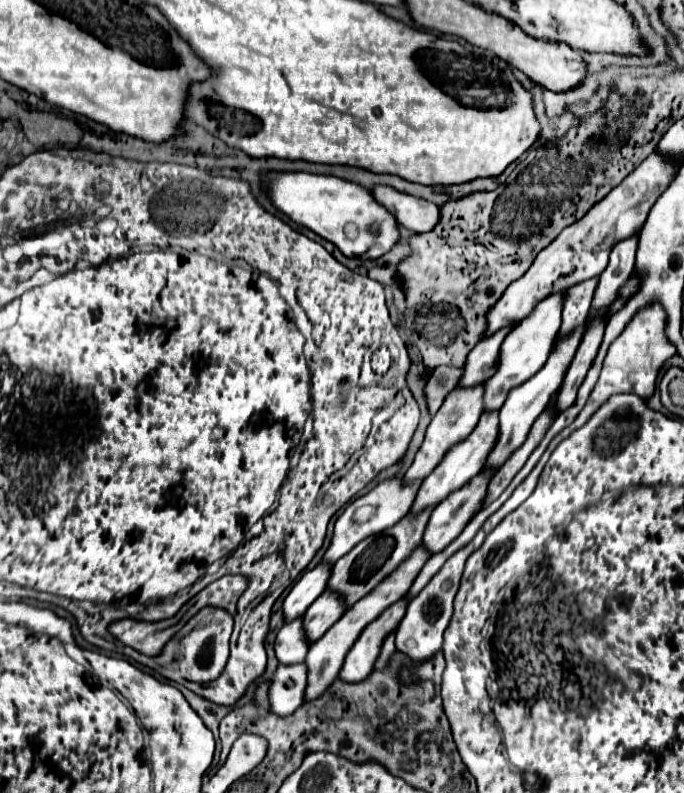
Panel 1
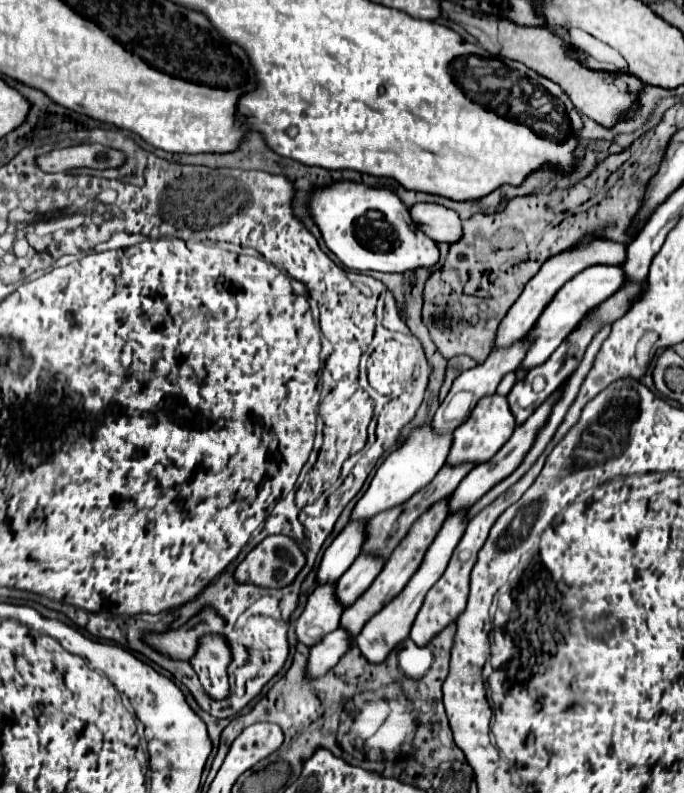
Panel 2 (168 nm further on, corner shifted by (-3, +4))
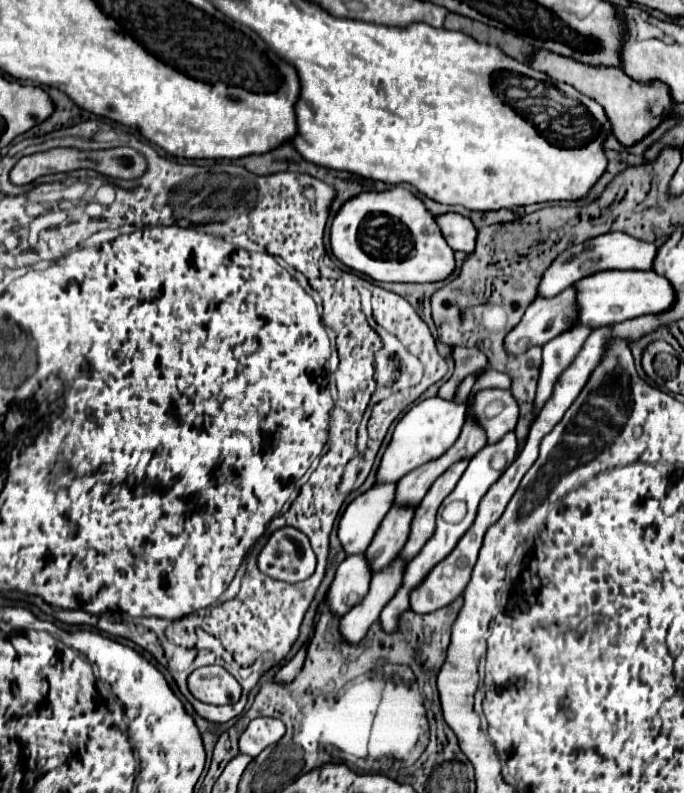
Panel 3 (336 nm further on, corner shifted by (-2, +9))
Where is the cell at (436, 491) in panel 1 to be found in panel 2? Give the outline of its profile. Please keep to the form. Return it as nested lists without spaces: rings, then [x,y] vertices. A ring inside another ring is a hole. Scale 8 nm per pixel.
[[[494,393],[488,395],[486,399],[480,399],[474,407],[474,411],[470,413],[470,421],[462,423],[462,427],[458,427],[458,431],[454,431],[454,441],[446,459],[446,465],[456,467],[456,465],[464,465],[464,463],[486,463],[486,459],[492,459],[500,447],[510,439],[512,431],[514,431],[516,423],[514,417],[508,409],[508,401],[506,397]]]

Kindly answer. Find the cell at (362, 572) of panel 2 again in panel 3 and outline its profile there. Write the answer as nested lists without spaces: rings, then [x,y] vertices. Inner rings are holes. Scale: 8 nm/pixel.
[[[393,506],[387,516],[383,518],[373,542],[369,544],[369,564],[373,566],[373,572],[381,566],[387,566],[405,546],[411,530],[415,508],[409,506]]]

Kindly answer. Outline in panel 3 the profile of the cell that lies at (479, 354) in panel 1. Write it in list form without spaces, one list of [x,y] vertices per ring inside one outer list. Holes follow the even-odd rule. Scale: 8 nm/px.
[[[609,232],[605,236],[591,238],[583,244],[571,246],[569,250],[565,250],[565,254],[561,254],[561,258],[557,258],[557,262],[553,262],[553,266],[549,266],[549,270],[543,274],[539,296],[551,298],[553,294],[559,294],[567,286],[579,282],[581,278],[603,270],[653,270],[655,254],[657,246],[631,238],[625,232]]]

